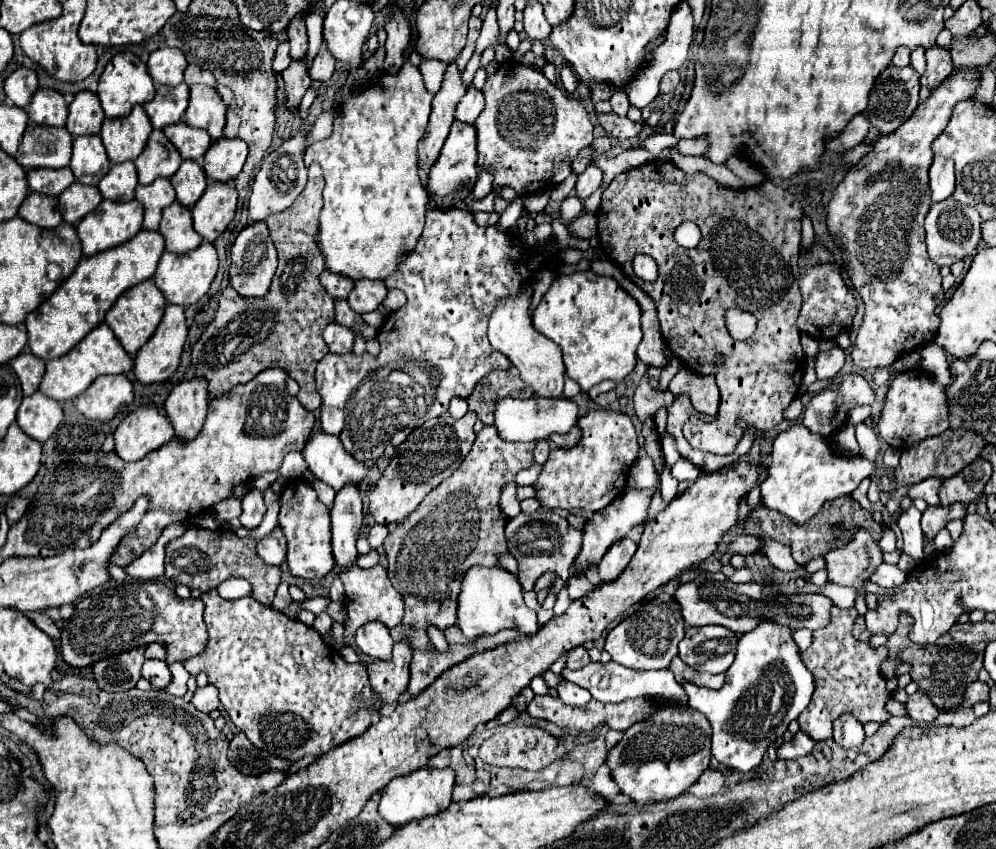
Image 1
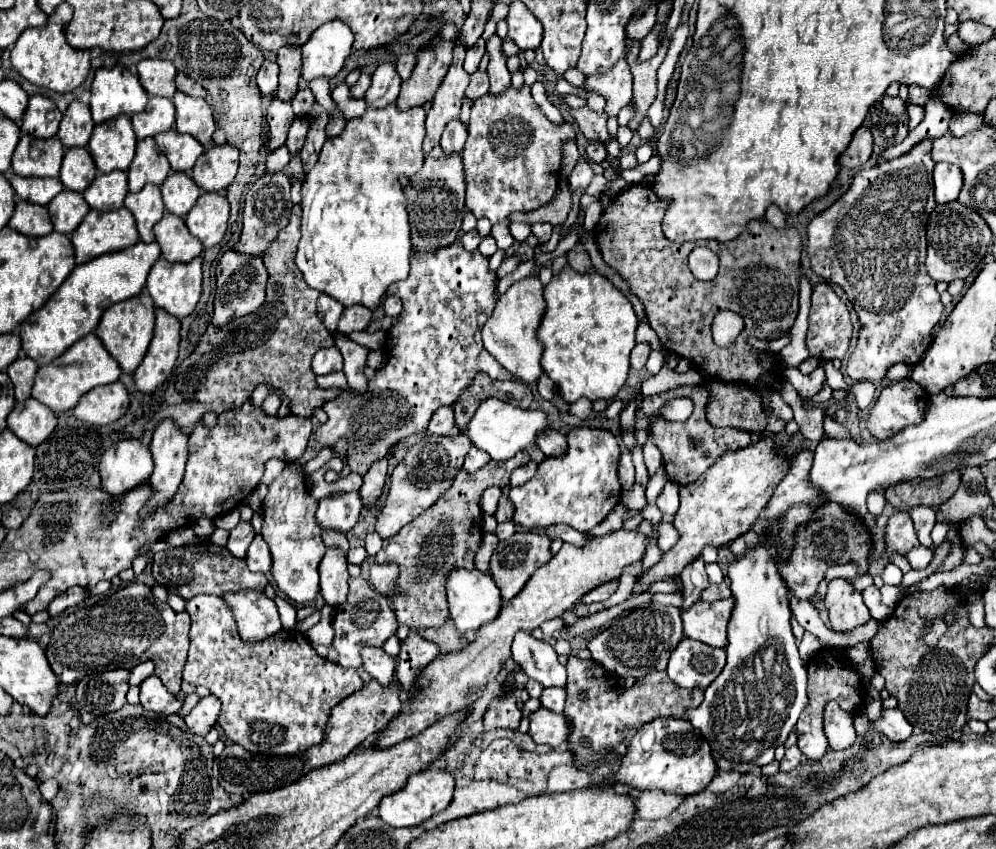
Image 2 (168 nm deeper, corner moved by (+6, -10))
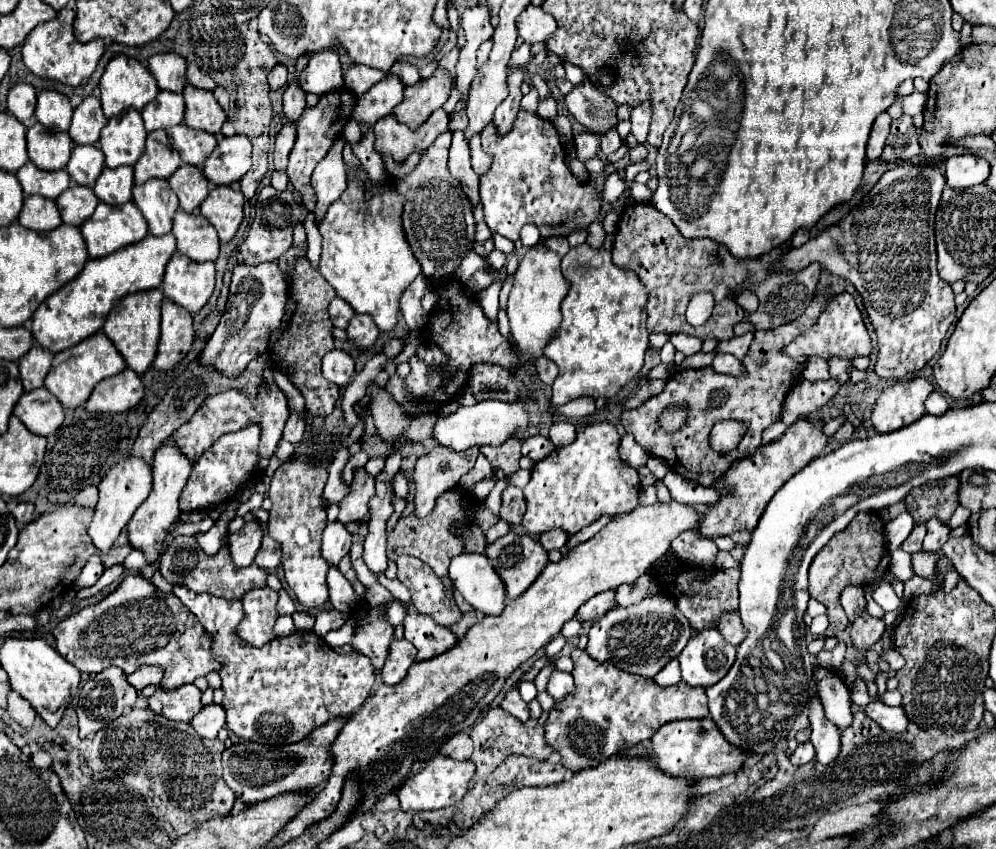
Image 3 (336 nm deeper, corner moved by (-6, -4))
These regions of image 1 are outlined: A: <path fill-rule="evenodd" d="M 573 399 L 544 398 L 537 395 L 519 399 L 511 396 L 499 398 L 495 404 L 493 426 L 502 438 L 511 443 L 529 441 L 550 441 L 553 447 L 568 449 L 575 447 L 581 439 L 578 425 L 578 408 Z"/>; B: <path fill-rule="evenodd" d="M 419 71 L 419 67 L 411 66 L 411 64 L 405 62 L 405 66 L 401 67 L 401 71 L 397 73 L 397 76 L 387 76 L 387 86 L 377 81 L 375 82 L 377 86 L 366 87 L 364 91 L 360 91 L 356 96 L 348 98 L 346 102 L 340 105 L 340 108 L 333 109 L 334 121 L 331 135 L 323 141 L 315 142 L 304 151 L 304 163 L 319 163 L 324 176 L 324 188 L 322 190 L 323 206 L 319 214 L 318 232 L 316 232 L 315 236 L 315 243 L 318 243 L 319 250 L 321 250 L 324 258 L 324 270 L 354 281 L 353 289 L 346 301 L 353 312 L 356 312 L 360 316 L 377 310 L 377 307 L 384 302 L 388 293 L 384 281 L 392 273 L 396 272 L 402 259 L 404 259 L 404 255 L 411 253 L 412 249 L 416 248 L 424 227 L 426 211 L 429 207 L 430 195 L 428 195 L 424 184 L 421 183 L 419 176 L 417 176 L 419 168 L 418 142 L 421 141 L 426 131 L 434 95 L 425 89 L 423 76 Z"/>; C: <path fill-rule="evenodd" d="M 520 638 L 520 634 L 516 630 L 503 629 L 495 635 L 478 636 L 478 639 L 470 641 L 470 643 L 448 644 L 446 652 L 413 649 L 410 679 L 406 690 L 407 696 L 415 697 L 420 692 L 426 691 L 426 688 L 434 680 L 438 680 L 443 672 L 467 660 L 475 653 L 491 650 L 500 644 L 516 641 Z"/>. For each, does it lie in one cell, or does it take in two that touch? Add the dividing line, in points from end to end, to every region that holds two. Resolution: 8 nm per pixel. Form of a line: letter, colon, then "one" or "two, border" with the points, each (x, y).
A: two, border (577, 425), (575, 424), (565, 433), (554, 432), (548, 438)
B: two, border (383, 281), (362, 278), (354, 282)
C: one

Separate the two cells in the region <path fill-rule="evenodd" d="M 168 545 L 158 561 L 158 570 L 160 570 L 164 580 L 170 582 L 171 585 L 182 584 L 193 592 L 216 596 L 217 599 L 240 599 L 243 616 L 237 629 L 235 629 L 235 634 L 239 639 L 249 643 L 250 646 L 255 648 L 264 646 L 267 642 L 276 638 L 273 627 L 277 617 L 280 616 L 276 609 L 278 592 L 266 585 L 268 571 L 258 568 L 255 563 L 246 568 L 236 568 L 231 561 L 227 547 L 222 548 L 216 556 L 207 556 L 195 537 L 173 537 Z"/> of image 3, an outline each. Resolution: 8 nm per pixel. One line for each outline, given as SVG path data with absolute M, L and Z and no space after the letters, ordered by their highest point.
M173 537L170 544L163 552L159 563L161 576L167 582L182 584L193 592L216 596L217 599L238 600L249 590L264 588L268 578L268 571L258 568L252 563L246 568L236 568L231 561L227 547L222 548L216 556L207 556L200 548L195 537Z
M265 585L264 588L245 592L240 600L243 616L235 629L236 636L255 648L276 638L273 627L280 616L276 609L278 592Z

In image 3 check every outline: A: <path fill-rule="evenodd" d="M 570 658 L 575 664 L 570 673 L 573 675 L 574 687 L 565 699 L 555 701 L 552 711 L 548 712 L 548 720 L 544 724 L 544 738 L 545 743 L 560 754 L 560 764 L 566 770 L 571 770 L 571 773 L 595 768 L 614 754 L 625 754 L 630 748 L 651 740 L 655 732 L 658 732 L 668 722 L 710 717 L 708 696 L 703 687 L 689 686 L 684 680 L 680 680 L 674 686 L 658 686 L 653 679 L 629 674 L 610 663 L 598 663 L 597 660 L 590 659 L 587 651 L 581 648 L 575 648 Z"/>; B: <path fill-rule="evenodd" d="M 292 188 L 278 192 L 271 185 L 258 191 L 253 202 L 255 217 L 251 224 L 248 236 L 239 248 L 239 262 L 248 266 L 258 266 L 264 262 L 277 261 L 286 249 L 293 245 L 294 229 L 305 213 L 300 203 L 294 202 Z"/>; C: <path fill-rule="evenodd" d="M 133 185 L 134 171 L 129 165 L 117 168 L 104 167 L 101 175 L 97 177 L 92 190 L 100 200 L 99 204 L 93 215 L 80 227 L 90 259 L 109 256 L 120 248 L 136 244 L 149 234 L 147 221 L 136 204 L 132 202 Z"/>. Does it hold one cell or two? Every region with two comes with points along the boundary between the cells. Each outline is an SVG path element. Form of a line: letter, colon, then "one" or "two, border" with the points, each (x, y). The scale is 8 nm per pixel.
A: one
B: one
C: two, border (99, 201), (112, 204), (122, 204), (131, 201)

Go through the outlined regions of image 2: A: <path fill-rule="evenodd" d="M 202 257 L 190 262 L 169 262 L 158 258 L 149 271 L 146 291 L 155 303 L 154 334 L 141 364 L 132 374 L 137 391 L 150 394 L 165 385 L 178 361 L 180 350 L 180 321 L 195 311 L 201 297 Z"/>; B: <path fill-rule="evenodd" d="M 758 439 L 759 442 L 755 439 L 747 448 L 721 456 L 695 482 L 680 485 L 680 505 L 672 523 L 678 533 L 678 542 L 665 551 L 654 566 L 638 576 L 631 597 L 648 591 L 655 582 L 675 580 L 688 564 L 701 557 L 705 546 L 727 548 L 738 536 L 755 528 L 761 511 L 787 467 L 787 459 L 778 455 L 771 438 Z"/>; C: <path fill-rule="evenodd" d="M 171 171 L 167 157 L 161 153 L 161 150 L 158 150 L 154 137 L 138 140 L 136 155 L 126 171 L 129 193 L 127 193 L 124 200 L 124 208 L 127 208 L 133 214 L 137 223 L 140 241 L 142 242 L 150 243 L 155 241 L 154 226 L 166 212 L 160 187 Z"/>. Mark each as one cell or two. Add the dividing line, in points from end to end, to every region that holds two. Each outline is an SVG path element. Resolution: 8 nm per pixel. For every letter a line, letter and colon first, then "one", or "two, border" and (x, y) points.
A: two, border (156, 308), (161, 307), (179, 321)
B: one
C: two, border (159, 187), (149, 183), (136, 192), (129, 192)

